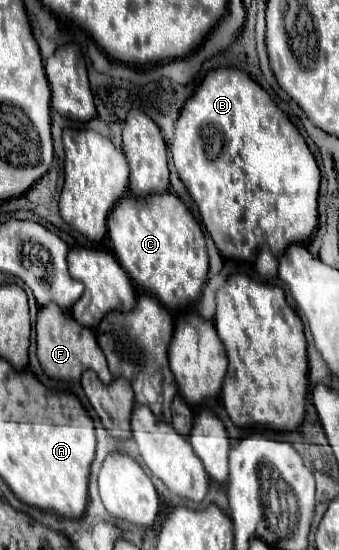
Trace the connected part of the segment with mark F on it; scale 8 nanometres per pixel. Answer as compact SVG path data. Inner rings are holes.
M48 304L38 312L36 322L36 340L38 340L38 360L46 376L54 380L80 380L80 374L86 370L82 358L82 334L84 326L78 326L70 314L60 310L56 304Z

